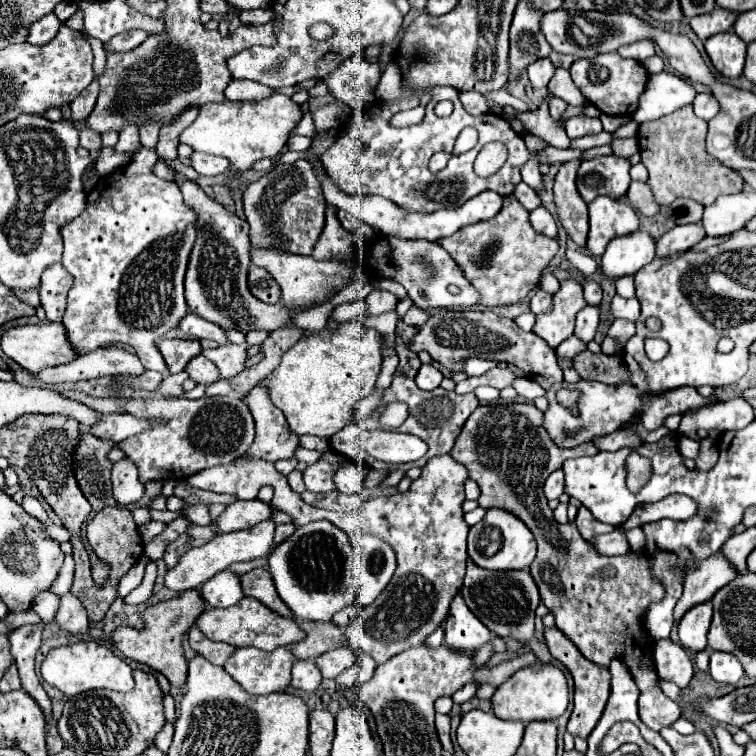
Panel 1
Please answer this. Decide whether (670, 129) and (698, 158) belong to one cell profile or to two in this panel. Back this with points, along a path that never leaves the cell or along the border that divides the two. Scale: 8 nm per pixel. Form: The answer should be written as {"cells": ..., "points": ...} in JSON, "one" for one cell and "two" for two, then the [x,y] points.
{"cells":"one","points":[[686,142]]}

